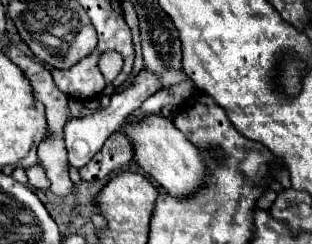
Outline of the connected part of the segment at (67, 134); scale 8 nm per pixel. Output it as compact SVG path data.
M142 70L138 74L134 86L130 86L130 88L122 90L122 92L112 94L112 104L108 108L98 108L96 112L88 114L88 116L82 116L82 118L70 118L66 122L66 126L64 126L64 144L66 144L66 152L68 152L70 166L74 166L74 168L86 166L92 160L92 156L104 146L106 138L110 134L114 134L128 120L128 116L132 116L140 108L140 104L148 96L152 96L154 92L158 92L158 88L160 88L160 84L158 84L156 76L152 76L152 72Z

